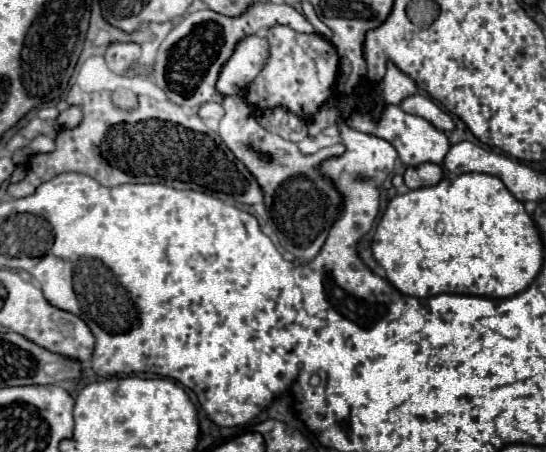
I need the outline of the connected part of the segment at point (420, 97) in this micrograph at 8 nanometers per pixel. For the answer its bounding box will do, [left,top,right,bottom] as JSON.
[399,93,455,131]

